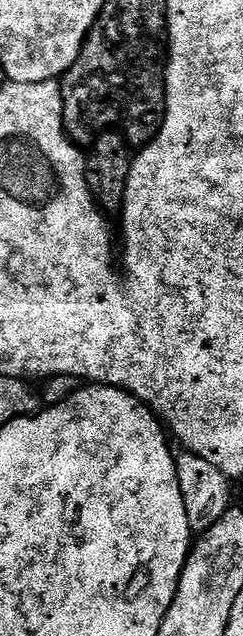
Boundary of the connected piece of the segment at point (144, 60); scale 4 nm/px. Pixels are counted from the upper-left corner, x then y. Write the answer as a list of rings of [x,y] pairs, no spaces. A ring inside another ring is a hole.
[[[105,22],[105,34],[90,30],[75,64],[71,64],[59,85],[65,132],[74,143],[89,144],[102,132],[117,131],[134,147],[140,148],[149,145],[165,121],[165,74],[157,74],[157,50],[153,50],[153,42],[149,42],[149,34],[145,34],[145,30],[137,30],[137,34],[121,34],[121,38],[117,38],[117,34],[109,34],[109,22]]]

